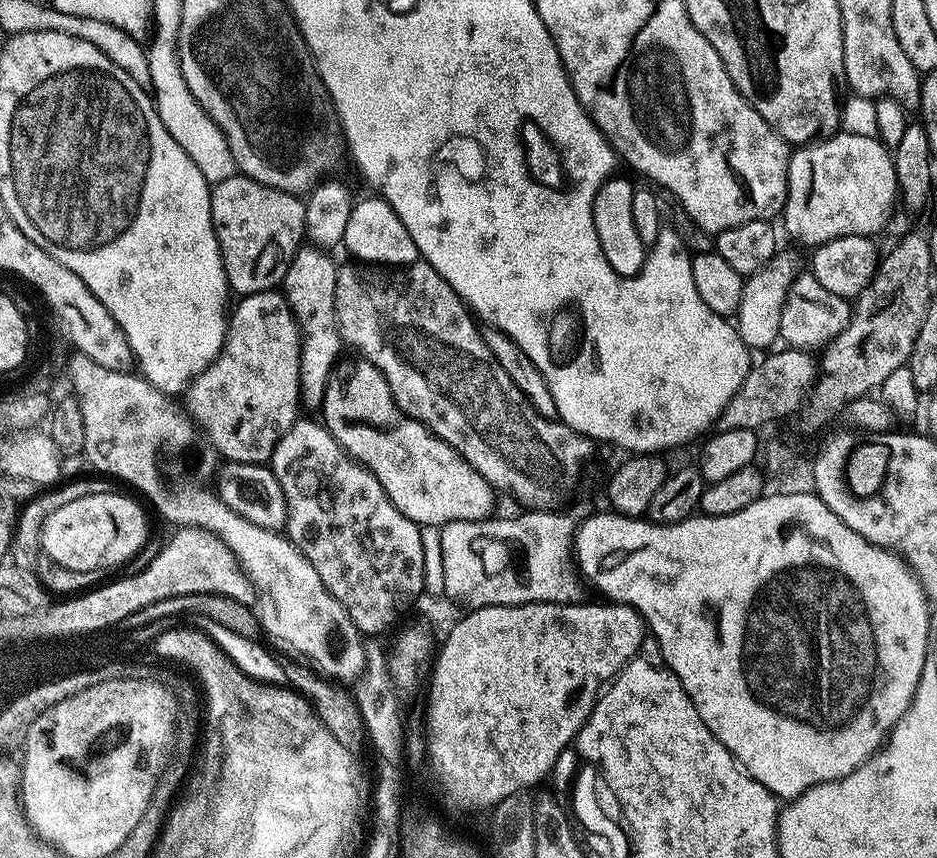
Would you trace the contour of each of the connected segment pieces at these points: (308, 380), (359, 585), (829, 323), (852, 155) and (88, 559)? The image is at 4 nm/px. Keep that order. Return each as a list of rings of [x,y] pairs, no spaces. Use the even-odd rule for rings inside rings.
[[[301,243],[282,281],[282,291],[288,298],[288,305],[292,308],[292,314],[296,317],[299,331],[302,333],[298,355],[300,398],[305,409],[319,409],[323,405],[328,379],[342,356],[340,353],[342,341],[336,325],[336,307],[334,306],[338,264],[337,261],[332,261],[324,251],[323,247],[315,243]]]
[[[297,418],[290,426],[290,430],[278,442],[270,461],[270,467],[285,494],[285,502],[288,507],[287,539],[295,544],[298,551],[304,555],[304,559],[310,562],[310,566],[314,566],[314,570],[318,570],[318,578],[323,582],[324,588],[344,607],[344,612],[354,622],[357,633],[386,631],[416,599],[422,596],[424,591],[423,550],[422,548],[396,548],[396,538],[372,538],[372,479],[374,479],[374,474],[364,465],[359,464],[353,456],[349,456],[348,451],[332,437],[330,430],[325,428],[319,419],[304,420],[304,418]]]
[[[810,270],[793,275],[792,284],[788,287],[785,302],[782,306],[782,322],[780,323],[780,340],[787,347],[801,350],[823,349],[832,343],[836,336],[842,334],[850,322],[853,305],[845,297],[830,294],[826,286],[814,278]]]
[[[839,131],[813,143],[801,145],[790,155],[787,170],[787,200],[780,215],[788,235],[810,246],[817,247],[826,241],[844,236],[872,236],[877,228],[868,228],[868,212],[880,212],[880,225],[888,220],[890,208],[872,208],[876,200],[868,200],[868,184],[884,184],[884,203],[891,207],[896,200],[898,185],[896,182],[895,161],[889,149],[880,143],[877,137],[856,135],[853,132]]]
[[[118,492],[90,494],[54,510],[40,530],[43,555],[58,566],[74,571],[108,570],[126,563],[143,546],[148,524],[143,510],[130,497],[119,496]]]

